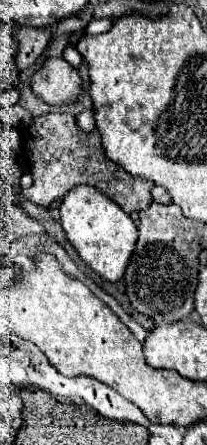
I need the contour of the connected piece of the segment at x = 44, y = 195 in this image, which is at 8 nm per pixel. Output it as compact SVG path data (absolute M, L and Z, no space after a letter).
M49 113L43 117L35 117L33 125L27 133L27 155L33 175L33 185L29 189L21 189L19 195L27 201L49 207L55 199L63 199L67 191L77 185L91 185L101 193L107 193L125 213L143 211L151 205L151 189L153 183L141 177L131 177L117 163L109 161L101 147L101 135L97 131L85 133L77 127L75 117L69 113Z

